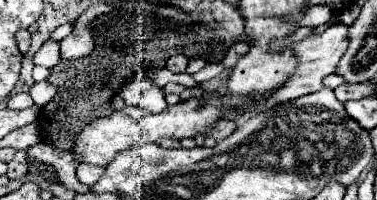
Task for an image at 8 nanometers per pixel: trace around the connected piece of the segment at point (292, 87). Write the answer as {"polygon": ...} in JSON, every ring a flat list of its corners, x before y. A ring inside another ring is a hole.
{"polygon":[[333,24,321,36,309,36,309,38,297,42,295,44,295,56,299,56,299,68,295,68,295,76,291,76,291,80,287,80,287,84,283,84,283,88,279,88,277,92,267,96,267,100,263,100,263,102,259,100,259,104,239,104,239,108,235,108,235,110,241,110,241,112,269,110,277,104,283,104,283,102,295,100,299,96,321,90,323,78,329,76,331,72,335,72,335,66,339,64,343,52,347,50,347,44,349,44,349,40,347,40,347,26,345,24]]}

